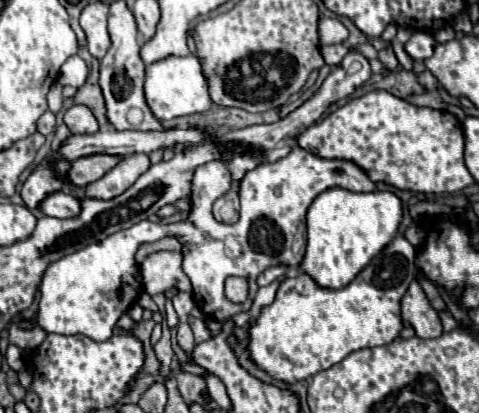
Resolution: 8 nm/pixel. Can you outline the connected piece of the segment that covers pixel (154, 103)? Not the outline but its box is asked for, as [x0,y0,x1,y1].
[144,56,212,120]

